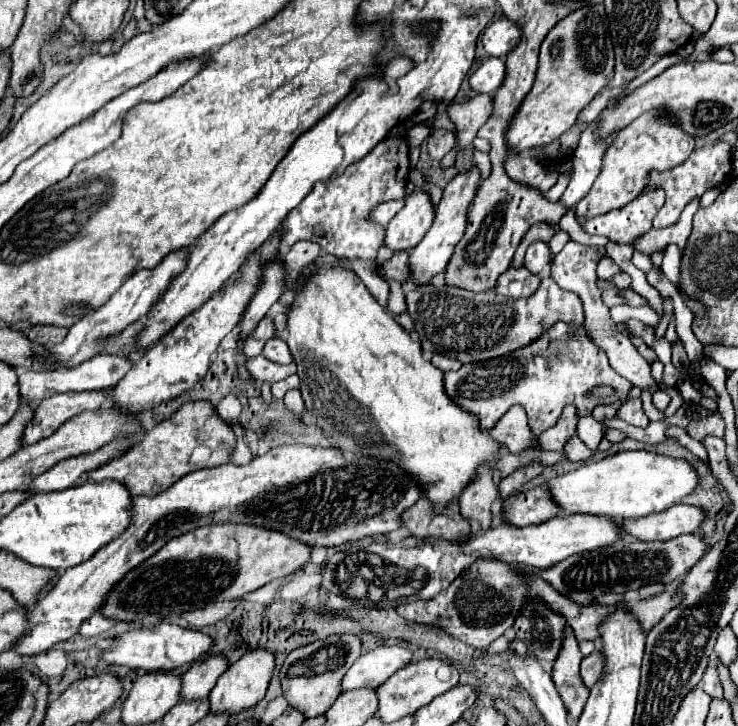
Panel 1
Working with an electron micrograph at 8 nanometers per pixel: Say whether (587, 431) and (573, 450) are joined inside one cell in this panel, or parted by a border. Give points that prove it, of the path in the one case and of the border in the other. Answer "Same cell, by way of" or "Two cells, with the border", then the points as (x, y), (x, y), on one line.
Two cells, with the border (576, 435), (591, 450), (595, 451)

